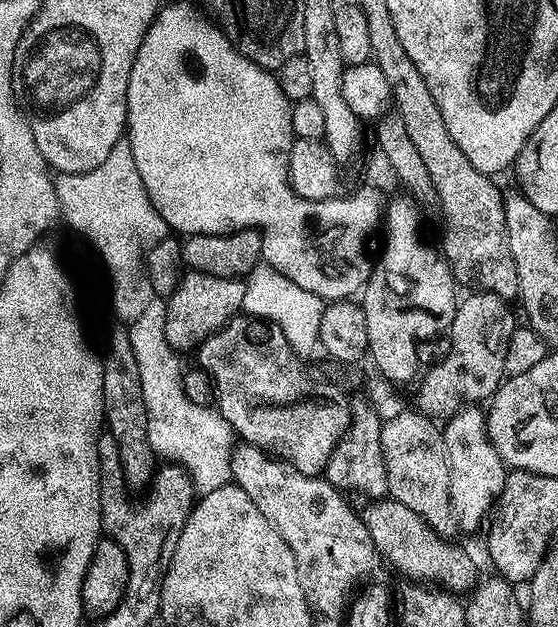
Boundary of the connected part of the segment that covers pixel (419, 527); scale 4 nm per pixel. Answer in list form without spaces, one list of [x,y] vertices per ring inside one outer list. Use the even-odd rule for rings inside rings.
[[[387,496],[384,498],[375,498],[365,503],[367,506],[360,510],[360,517],[364,528],[368,528],[368,536],[374,544],[374,549],[379,555],[383,554],[396,569],[407,574],[410,580],[429,580],[442,588],[449,588],[451,591],[463,592],[471,589],[474,578],[474,562],[458,546],[454,544],[443,544],[435,535],[430,533],[430,529],[412,508],[404,508],[404,504],[395,502],[393,498]]]

